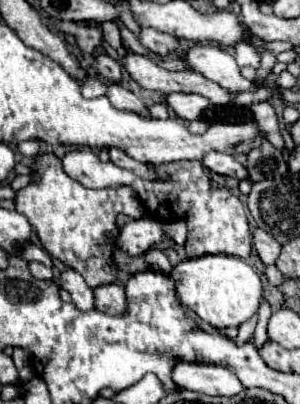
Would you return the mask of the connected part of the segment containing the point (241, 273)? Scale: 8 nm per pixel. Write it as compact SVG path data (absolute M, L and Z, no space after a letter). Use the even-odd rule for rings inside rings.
M202 255L202 257L186 259L172 269L170 277L176 283L176 293L182 305L194 311L202 321L206 321L214 329L238 327L258 311L258 305L262 301L260 277L240 257Z

